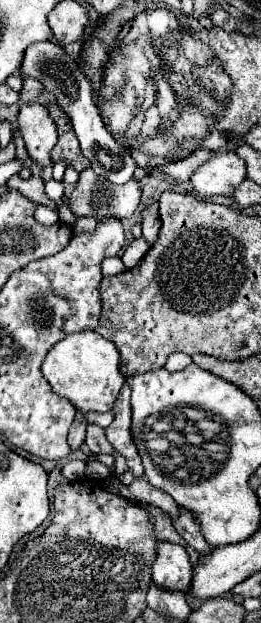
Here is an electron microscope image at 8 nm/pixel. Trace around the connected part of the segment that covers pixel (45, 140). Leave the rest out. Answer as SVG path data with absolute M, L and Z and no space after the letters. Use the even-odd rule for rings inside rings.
M37 102L23 104L17 114L17 130L27 146L29 156L37 164L47 166L51 162L49 152L57 142L57 128L49 116L49 110Z

